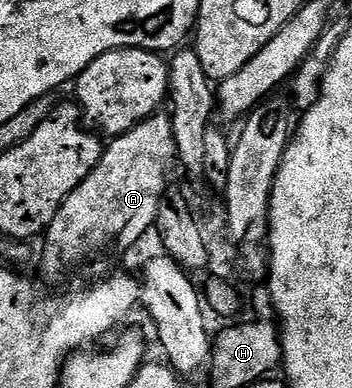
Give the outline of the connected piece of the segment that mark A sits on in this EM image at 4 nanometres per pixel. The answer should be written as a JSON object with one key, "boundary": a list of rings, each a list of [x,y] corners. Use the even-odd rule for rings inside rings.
{"boundary":[[[166,114],[149,116],[123,136],[113,137],[103,147],[100,162],[94,167],[92,174],[88,174],[88,178],[84,178],[84,182],[76,186],[72,194],[68,194],[66,201],[58,207],[56,218],[52,218],[46,229],[46,245],[42,248],[43,270],[50,276],[58,276],[69,268],[78,268],[81,264],[104,255],[109,248],[122,252],[125,248],[132,247],[149,228],[151,231],[158,223],[158,210],[167,195],[166,183],[170,180],[170,171],[176,168],[177,155],[172,122]]]}

